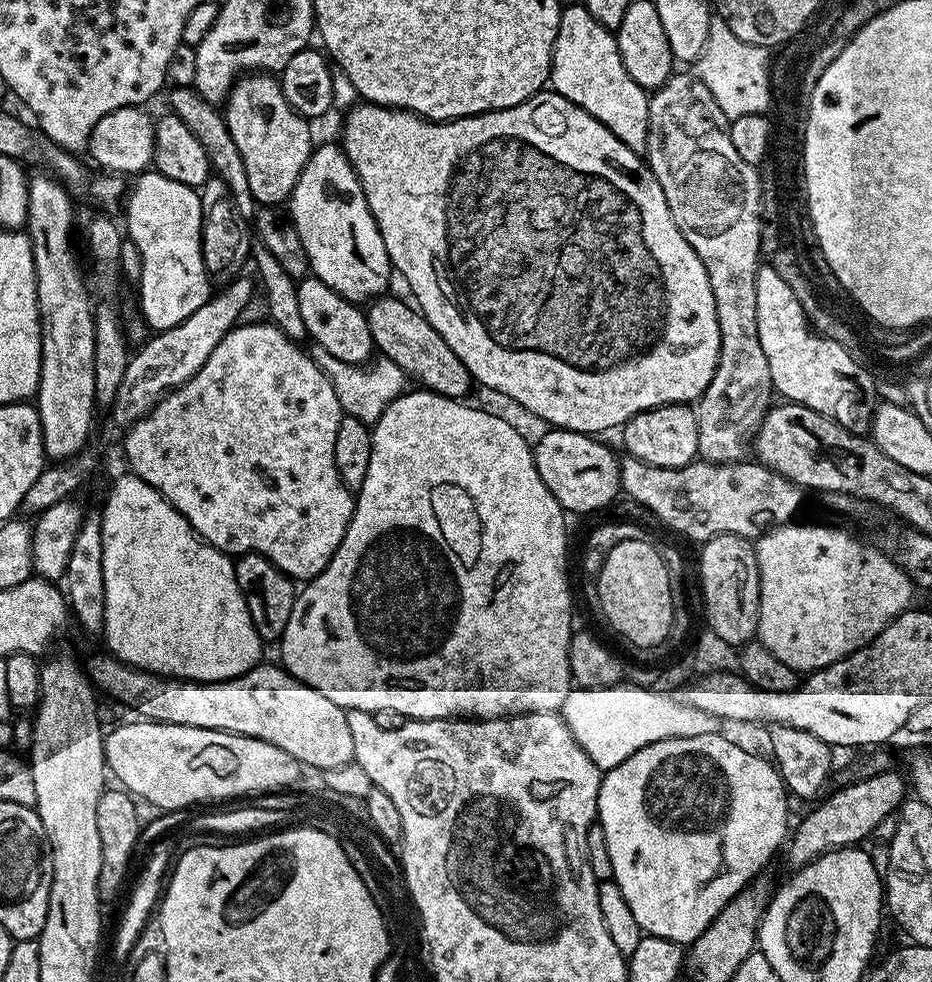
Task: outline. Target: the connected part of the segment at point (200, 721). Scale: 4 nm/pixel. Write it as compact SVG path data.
M111 654L96 656L86 664L86 672L91 683L101 693L113 696L120 704L136 711L137 717L155 720L157 724L177 724L178 726L194 726L206 730L218 730L238 734L246 738L258 738L262 742L270 742L278 746L278 750L286 750L305 769L346 767L355 761L354 738L350 735L348 712L340 708L326 694L318 694L310 685L296 680L279 663L261 662L246 674L235 676L229 680L178 680L170 676L160 676L157 672L147 672L129 664L123 664Z

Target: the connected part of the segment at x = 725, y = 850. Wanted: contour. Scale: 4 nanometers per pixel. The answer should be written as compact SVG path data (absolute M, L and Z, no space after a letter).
M715 732L714 734L698 734L698 738L670 738L662 742L654 742L650 746L642 746L642 750L630 754L630 758L626 758L626 762L614 766L600 777L596 815L598 823L606 834L606 850L610 850L612 879L622 890L622 895L625 896L631 912L634 913L641 933L673 940L675 944L691 946L712 925L712 919L743 888L748 887L763 873L760 871L767 866L772 855L779 848L781 851L782 845L789 835L788 800L790 801L790 793L785 788L784 780L780 777L780 771L776 769L775 763L771 759L765 758L763 760L762 757L747 752L742 745L727 740L725 736Z

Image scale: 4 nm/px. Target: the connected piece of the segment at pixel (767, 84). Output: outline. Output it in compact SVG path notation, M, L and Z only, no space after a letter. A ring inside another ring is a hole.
M719 18L710 22L710 34L706 38L706 46L700 59L695 61L695 75L704 83L706 90L714 94L714 102L728 116L729 121L737 120L750 114L764 114L772 104L772 73L768 64L769 49L742 42L730 26Z

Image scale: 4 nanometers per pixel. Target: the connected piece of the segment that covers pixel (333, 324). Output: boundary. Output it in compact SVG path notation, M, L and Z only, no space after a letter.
M311 274L299 281L296 289L298 290L298 307L302 313L302 322L306 322L308 340L313 345L330 350L330 354L334 358L347 364L364 366L373 359L374 345L370 326L365 309L359 303L339 296L337 292L330 290L330 286L326 286L326 282L322 282L317 276Z

